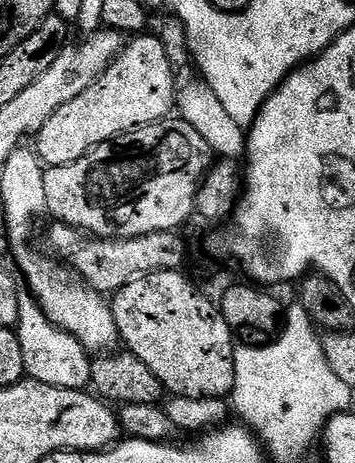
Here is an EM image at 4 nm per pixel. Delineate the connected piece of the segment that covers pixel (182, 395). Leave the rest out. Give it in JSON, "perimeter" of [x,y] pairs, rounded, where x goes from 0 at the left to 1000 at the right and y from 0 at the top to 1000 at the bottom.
{"perimeter":[[[344,620],[310,648],[344,747],[380,762],[392,741],[403,741],[403,786],[485,855],[507,862],[639,862],[662,842],[668,732],[625,678],[589,683],[569,715],[558,685],[532,665],[482,663],[451,680],[437,672],[400,672],[386,657],[369,654],[369,633],[369,620]]]}

